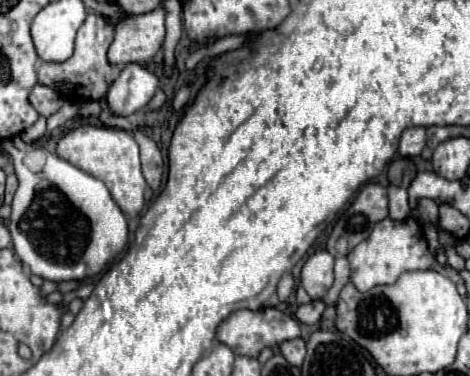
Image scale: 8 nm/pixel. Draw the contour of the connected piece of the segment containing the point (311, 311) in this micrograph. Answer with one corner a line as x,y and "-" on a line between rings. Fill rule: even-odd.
311,301
307,305
299,305
295,311
295,319
305,325
315,325
315,323
319,323
323,309
325,309
323,301

